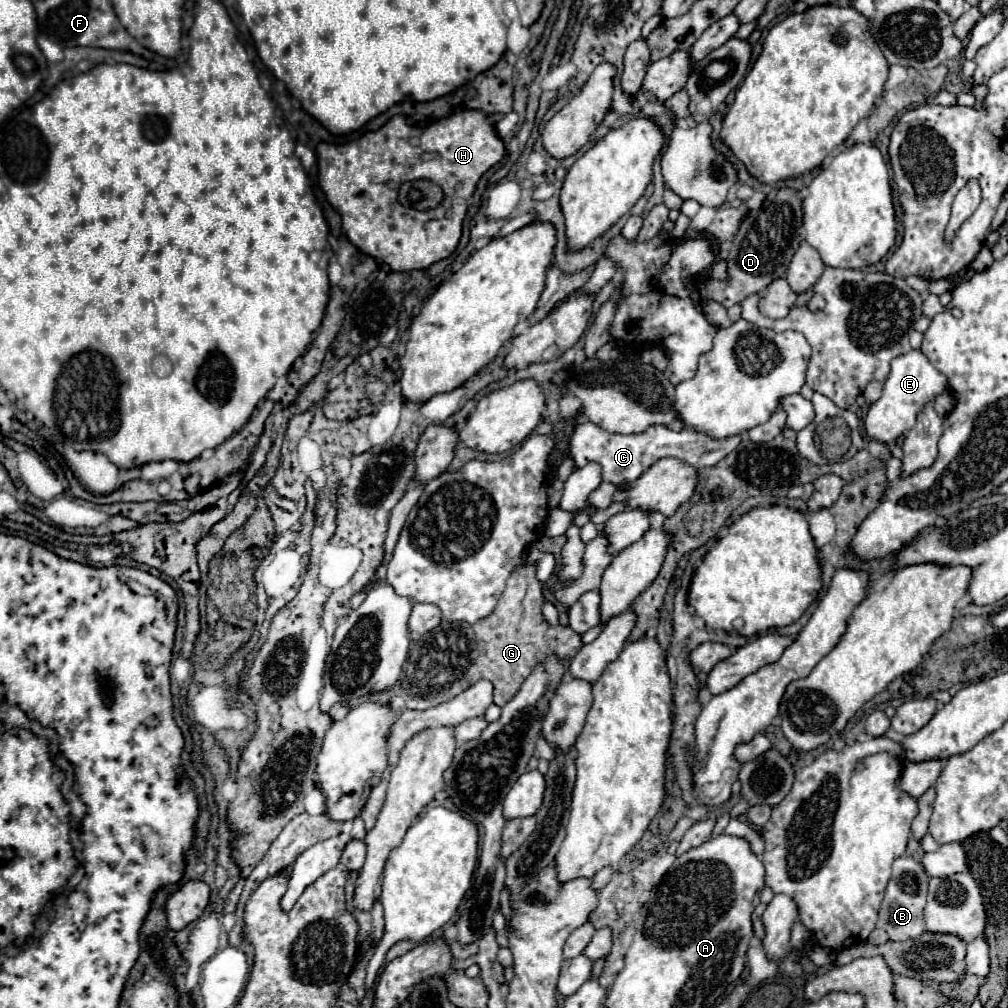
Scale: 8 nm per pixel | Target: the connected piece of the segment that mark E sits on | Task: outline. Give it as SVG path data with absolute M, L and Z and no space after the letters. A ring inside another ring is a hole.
M909 351L891 363L891 371L883 383L883 395L879 401L875 401L865 417L865 433L869 439L881 441L881 443L893 443L897 441L909 427L913 427L917 411L925 407L929 399L935 399L941 391L947 389L947 379L941 375L921 351Z

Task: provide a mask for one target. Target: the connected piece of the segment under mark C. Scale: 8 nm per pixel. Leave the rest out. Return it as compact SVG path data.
M579 423L571 435L567 457L573 459L575 469L585 467L587 463L597 463L601 465L601 477L603 481L609 481L613 485L621 483L631 483L641 475L641 471L647 471L655 461L663 457L677 457L679 461L691 465L691 467L711 467L717 465L725 455L729 455L735 447L739 445L739 437L729 437L729 439L709 439L705 435L693 435L693 431L683 429L683 431L671 431L665 425L651 425L641 433L633 435L619 435L619 433L609 433L595 423Z

